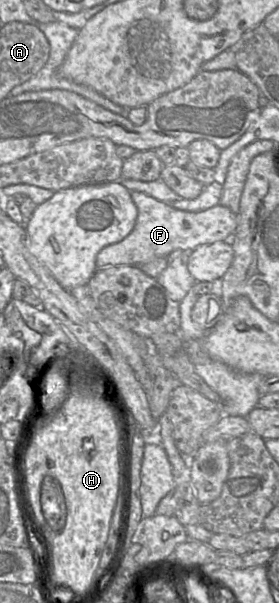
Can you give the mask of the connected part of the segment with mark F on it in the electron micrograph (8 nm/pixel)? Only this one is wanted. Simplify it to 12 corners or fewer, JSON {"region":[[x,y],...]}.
{"region":[[130,192],[136,224],[97,269],[141,266],[230,241],[238,215],[187,212]]}

